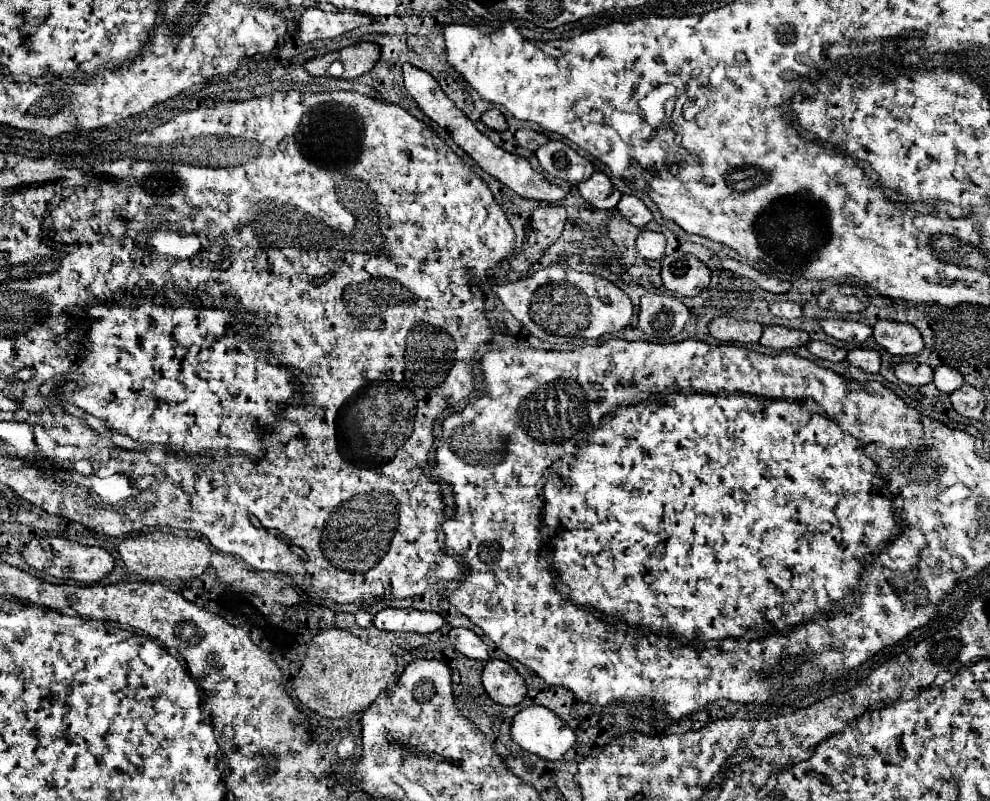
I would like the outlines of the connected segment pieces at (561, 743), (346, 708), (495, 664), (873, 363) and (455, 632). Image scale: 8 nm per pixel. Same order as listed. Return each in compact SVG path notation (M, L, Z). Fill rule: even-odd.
M540 705L518 711L512 719L510 735L522 749L550 761L562 757L576 741L574 731L558 715Z
M328 629L314 635L308 643L300 673L292 679L298 701L322 717L348 717L364 713L386 687L400 677L398 665L392 665L392 653L354 637L342 629Z
M488 659L482 671L482 685L488 697L500 705L518 705L526 697L526 683L516 669L500 659Z
M852 349L846 357L846 361L854 367L860 367L866 373L878 373L880 371L880 353L872 349Z
M458 627L458 629L450 629L448 633L452 645L466 657L470 659L480 659L480 661L486 661L488 659L488 649L484 645L484 641L470 629L464 629L464 627Z

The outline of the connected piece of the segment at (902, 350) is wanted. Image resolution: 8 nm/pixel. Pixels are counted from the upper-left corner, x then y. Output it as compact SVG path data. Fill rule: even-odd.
M878 321L874 325L874 339L892 355L918 355L924 349L920 331L908 323Z

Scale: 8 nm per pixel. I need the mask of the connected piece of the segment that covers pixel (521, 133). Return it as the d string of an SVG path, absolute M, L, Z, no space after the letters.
M528 127L518 129L518 131L514 133L514 139L516 139L516 143L518 143L520 147L524 147L524 149L528 149L528 151L532 151L532 153L534 153L540 145L544 145L544 143L548 141L548 137L546 137L544 133L538 133L538 131L528 129Z

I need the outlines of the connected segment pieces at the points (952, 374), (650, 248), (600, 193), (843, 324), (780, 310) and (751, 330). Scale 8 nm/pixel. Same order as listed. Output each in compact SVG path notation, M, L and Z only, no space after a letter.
M946 365L934 369L934 385L938 387L938 391L950 395L956 389L960 389L962 383L964 383L964 379L962 379L962 375L956 369L946 367Z
M642 231L636 237L636 249L644 259L662 259L664 257L664 247L666 247L666 237L662 233L654 231Z
M596 171L588 181L582 181L578 185L578 191L596 209L614 209L622 197L602 171Z
M822 319L820 325L830 337L834 337L838 341L852 343L852 345L862 345L872 337L872 329L866 323L858 323L858 321Z
M776 301L770 305L770 313L784 319L796 319L802 317L802 307L794 301Z
M716 317L710 321L708 331L714 339L718 341L734 341L734 343L758 343L758 339L762 337L762 325L760 323L752 323L752 321L738 321L732 317Z

